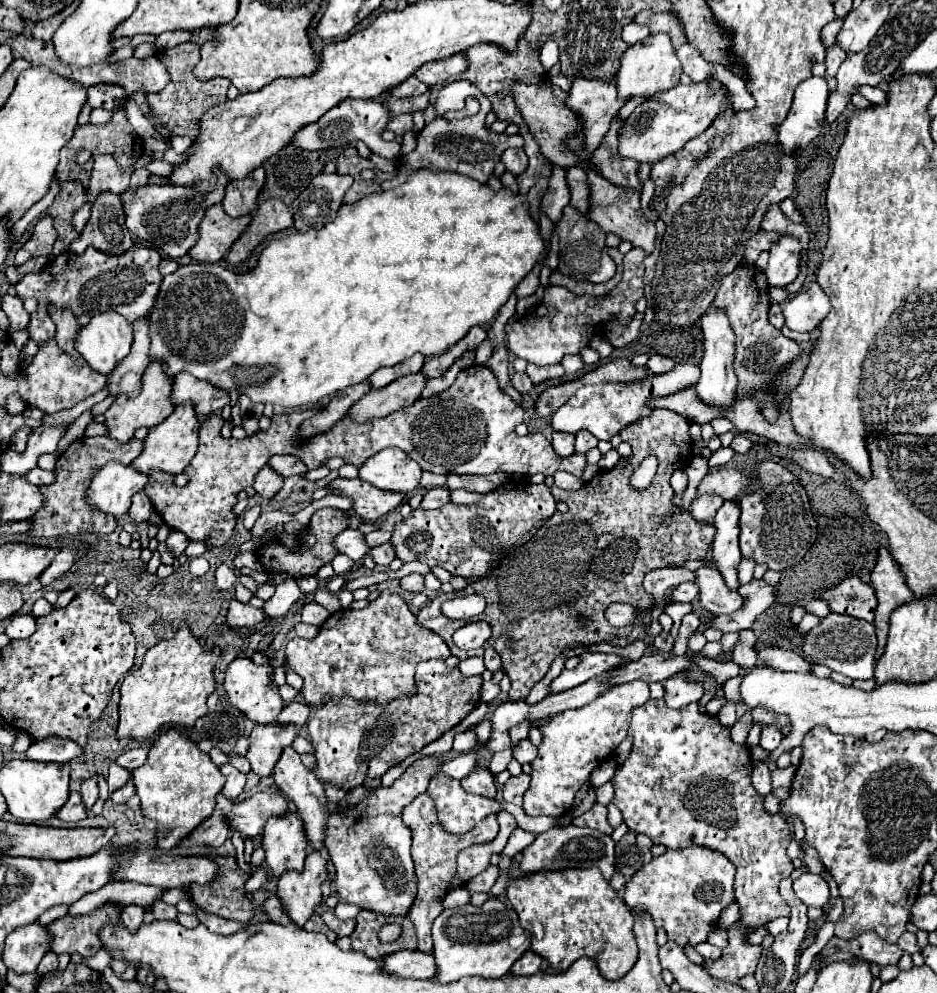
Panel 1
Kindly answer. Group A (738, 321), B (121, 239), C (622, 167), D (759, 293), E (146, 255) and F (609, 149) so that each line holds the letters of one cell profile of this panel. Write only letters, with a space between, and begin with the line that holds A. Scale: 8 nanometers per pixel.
A D
B
C F
E

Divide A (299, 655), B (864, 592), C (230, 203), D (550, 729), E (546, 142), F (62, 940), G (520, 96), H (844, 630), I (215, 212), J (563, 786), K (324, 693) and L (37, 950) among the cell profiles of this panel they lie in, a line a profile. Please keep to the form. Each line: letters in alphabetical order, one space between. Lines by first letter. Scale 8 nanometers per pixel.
A K
B
C
D J
E G
F
H
I
L

